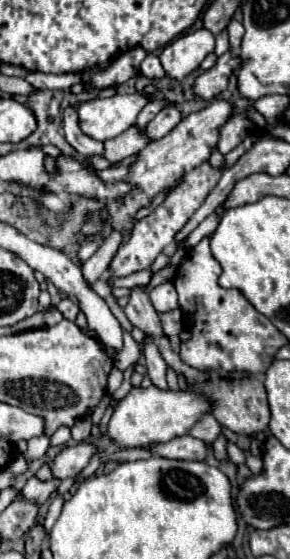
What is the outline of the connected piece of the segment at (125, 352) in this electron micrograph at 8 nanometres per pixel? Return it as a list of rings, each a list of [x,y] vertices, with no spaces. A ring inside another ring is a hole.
[[[125,332],[125,334],[123,334],[123,348],[121,348],[121,352],[117,354],[117,358],[115,358],[115,366],[117,366],[119,370],[127,370],[131,364],[137,362],[139,356],[141,356],[139,344],[133,340],[133,336],[131,336],[129,332]]]

